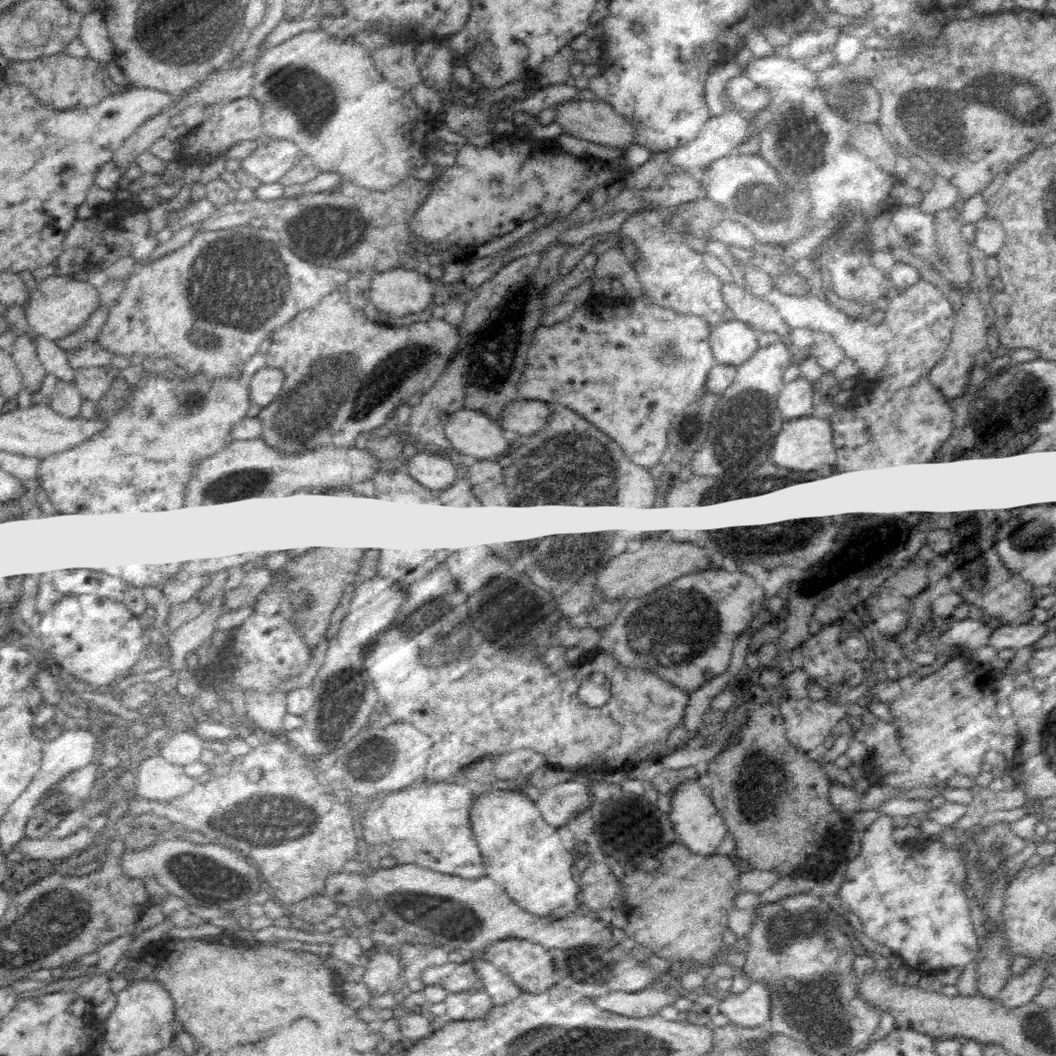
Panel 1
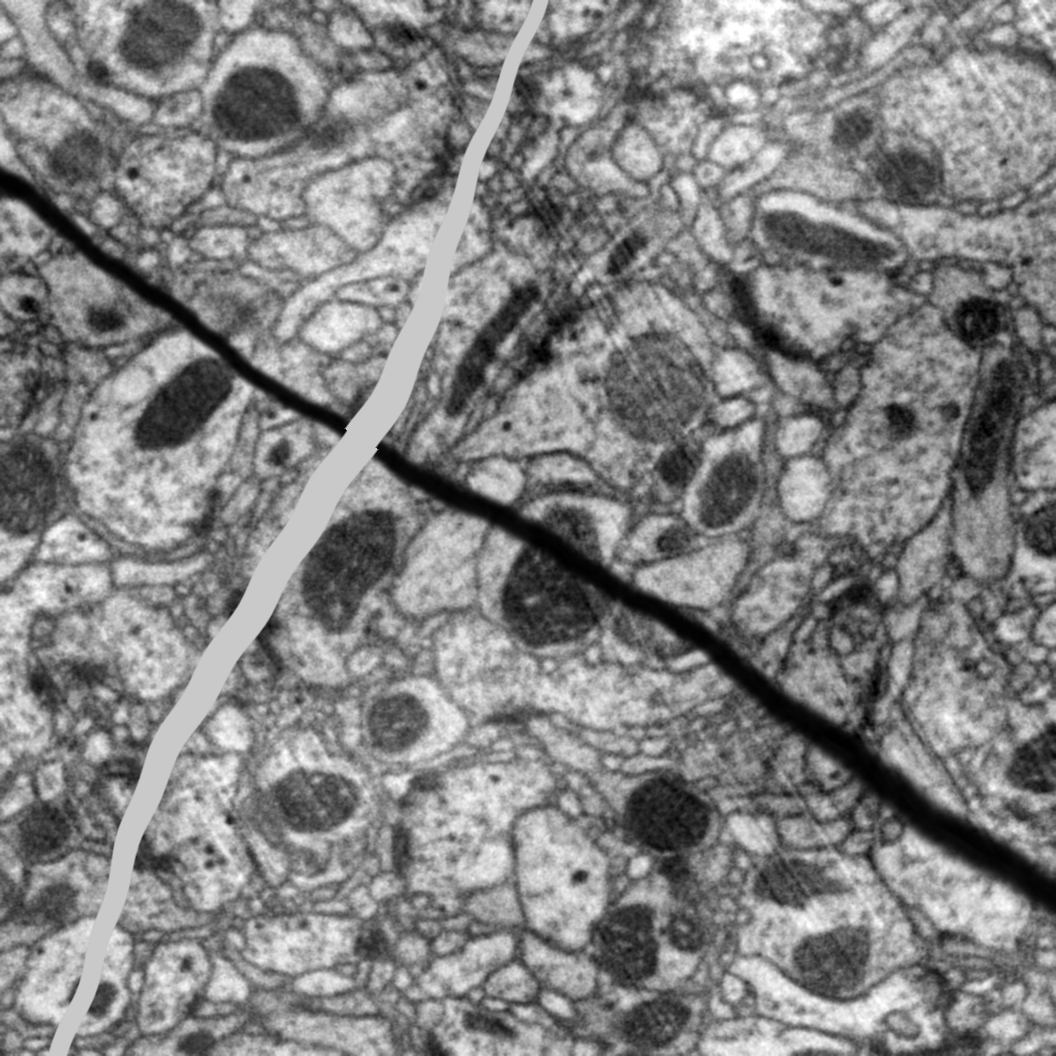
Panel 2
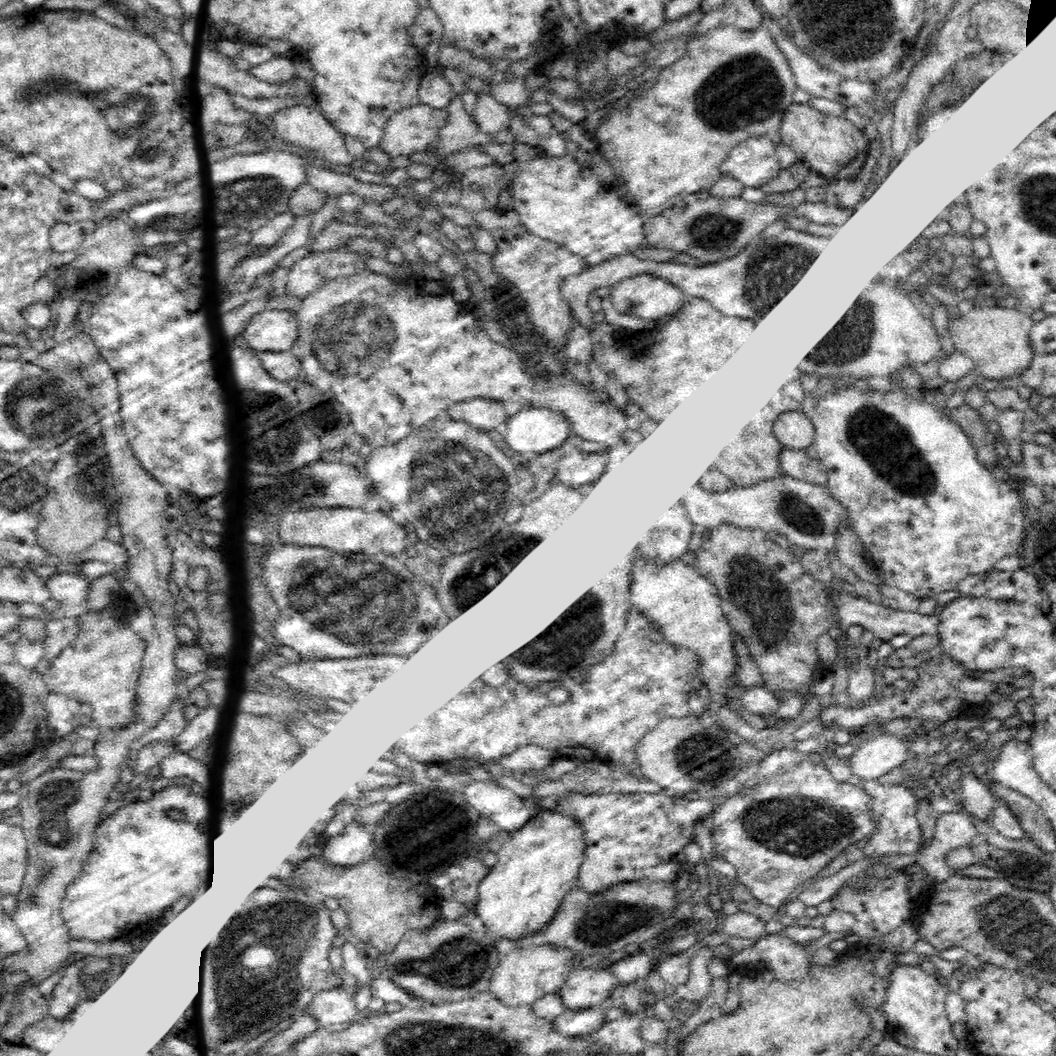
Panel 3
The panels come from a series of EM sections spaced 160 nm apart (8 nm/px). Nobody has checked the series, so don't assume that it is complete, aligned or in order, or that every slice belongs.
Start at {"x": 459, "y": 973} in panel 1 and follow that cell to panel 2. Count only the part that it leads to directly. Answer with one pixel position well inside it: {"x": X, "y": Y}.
{"x": 514, "y": 983}

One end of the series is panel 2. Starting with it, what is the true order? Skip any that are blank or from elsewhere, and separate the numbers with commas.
2, 3, 1

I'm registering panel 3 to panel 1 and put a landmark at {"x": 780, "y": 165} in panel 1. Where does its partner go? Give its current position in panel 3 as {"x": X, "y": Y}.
{"x": 239, "y": 163}

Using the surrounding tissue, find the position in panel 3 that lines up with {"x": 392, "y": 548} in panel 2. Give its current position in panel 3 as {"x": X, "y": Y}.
{"x": 713, "y": 586}

